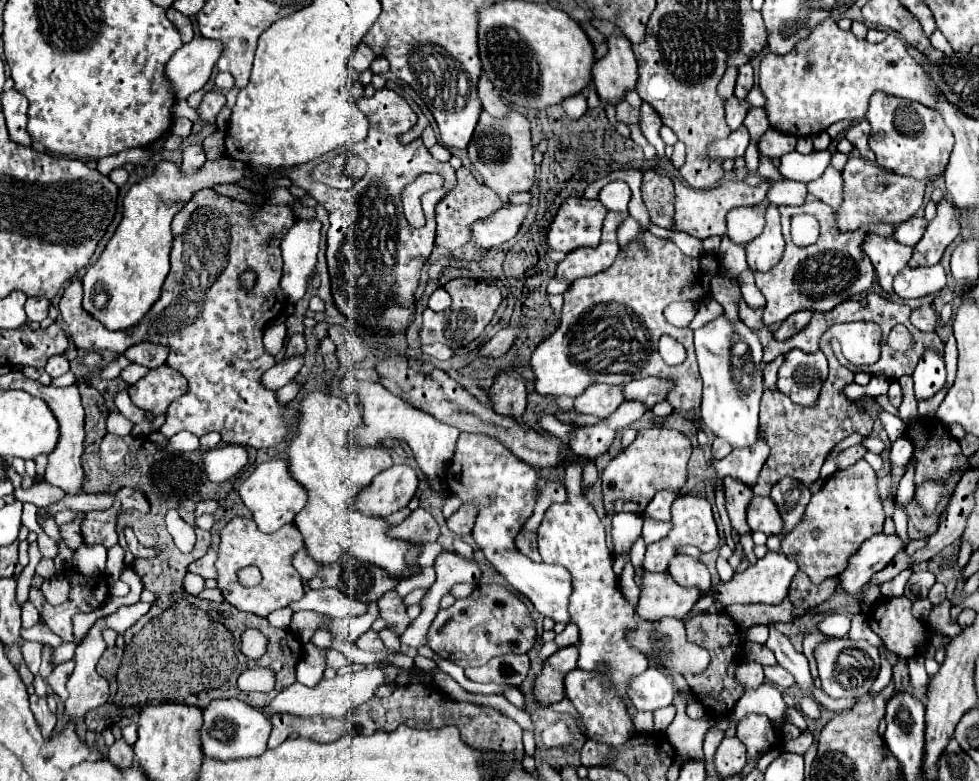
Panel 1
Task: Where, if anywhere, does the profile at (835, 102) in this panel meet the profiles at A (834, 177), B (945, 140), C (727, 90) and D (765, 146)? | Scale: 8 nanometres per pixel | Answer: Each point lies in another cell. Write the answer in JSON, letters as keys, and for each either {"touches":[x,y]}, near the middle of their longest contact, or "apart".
{"A":"apart","B":{"touches":[895,96]},"C":"apart","D":{"touches":[784,132]}}

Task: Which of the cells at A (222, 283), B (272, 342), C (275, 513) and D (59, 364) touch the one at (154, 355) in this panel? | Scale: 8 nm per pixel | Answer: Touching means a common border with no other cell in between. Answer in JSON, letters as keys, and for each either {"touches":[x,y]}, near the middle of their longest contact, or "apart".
{"A":{"touches":[152,342]},"B":"apart","C":"apart","D":"apart"}

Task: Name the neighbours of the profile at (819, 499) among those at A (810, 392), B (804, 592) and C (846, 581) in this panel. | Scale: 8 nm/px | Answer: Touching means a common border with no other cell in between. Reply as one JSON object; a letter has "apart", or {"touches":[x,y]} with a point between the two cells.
{"A":"apart","B":{"touches":[811,579]},"C":{"touches":[857,551]}}

